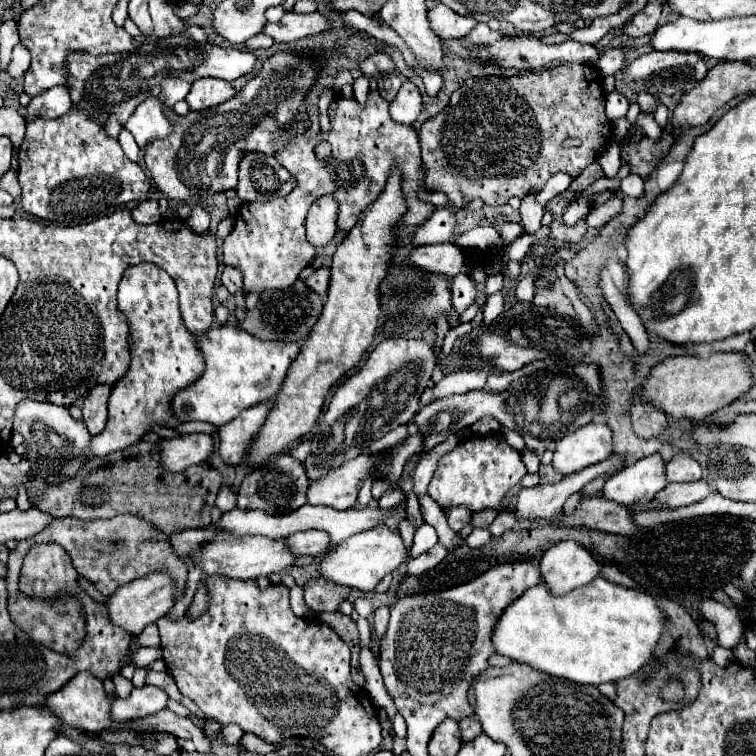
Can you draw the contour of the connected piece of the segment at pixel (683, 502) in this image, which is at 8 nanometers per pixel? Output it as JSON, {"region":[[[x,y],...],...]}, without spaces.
{"region":[[[704,480],[678,482],[678,484],[668,484],[666,490],[662,490],[656,496],[656,502],[668,508],[680,508],[680,506],[690,506],[704,500],[710,492],[712,492],[712,486]]]}

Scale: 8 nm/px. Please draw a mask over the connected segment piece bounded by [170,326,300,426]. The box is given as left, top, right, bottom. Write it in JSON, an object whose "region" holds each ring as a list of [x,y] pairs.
{"region":[[[238,326],[210,328],[196,340],[198,350],[204,354],[206,368],[192,386],[182,388],[170,400],[172,416],[180,422],[210,422],[222,426],[234,420],[242,410],[274,398],[286,378],[286,372],[300,352],[298,344],[284,342],[262,342],[252,338]]]}

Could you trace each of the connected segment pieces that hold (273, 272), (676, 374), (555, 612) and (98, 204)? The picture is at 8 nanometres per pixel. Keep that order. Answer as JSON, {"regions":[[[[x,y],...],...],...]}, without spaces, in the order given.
{"regions":[[[[376,90],[368,92],[366,106],[360,106],[354,98],[340,96],[334,110],[336,114],[330,118],[328,130],[328,140],[332,144],[330,158],[318,160],[314,156],[314,146],[322,140],[322,134],[306,138],[304,132],[310,128],[306,120],[286,126],[290,138],[280,150],[276,150],[274,158],[294,176],[294,190],[288,196],[272,198],[270,202],[244,202],[236,214],[234,230],[224,238],[222,260],[224,264],[242,270],[246,292],[262,294],[264,290],[290,288],[298,274],[314,260],[316,252],[306,240],[304,220],[313,200],[322,194],[334,196],[338,202],[338,228],[350,232],[350,228],[358,222],[360,212],[384,190],[390,168],[398,166],[404,172],[404,196],[408,198],[408,212],[400,226],[422,224],[432,214],[432,204],[420,202],[416,196],[422,162],[419,138],[414,128],[392,122],[388,102]]],[[[714,352],[708,360],[694,358],[694,356],[674,356],[666,358],[658,366],[652,368],[650,378],[642,386],[640,394],[656,406],[658,410],[666,412],[672,418],[688,418],[688,420],[702,420],[714,414],[716,410],[728,406],[740,394],[746,394],[754,386],[752,366],[746,362],[746,354],[742,352]]],[[[598,576],[594,582],[588,582],[586,586],[564,596],[552,596],[544,584],[528,588],[518,600],[512,602],[512,606],[504,610],[502,618],[498,620],[498,626],[494,628],[494,648],[498,654],[510,656],[512,660],[528,664],[536,670],[544,670],[552,676],[598,686],[628,678],[646,666],[654,656],[664,626],[666,616],[650,594],[634,588],[622,588],[620,584]]],[[[70,110],[54,120],[30,120],[18,148],[18,164],[22,208],[58,226],[76,226],[108,216],[132,200],[144,200],[150,190],[142,168],[126,158],[118,140],[106,134],[102,120],[82,110]]]]}

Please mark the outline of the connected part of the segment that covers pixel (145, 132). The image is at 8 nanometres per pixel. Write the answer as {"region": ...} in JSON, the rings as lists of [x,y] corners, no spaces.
{"region":[[[146,98],[128,118],[124,128],[136,138],[140,148],[144,148],[150,140],[168,136],[172,130],[168,118],[160,110],[158,98]]]}

